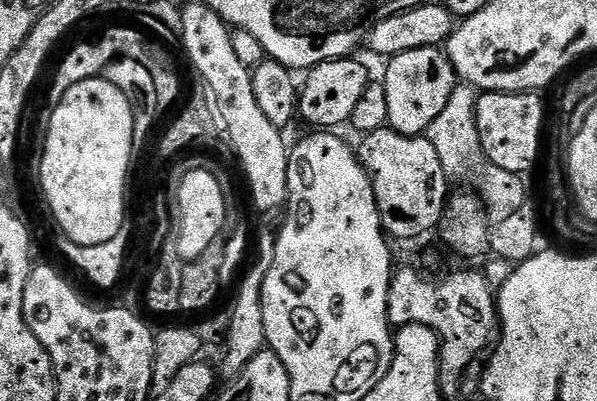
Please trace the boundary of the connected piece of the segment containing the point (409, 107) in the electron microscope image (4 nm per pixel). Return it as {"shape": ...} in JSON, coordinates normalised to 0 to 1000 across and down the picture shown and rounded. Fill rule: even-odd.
{"shape":[[[737,117],[680,127],[657,142],[648,162],[650,175],[640,185],[650,279],[648,319],[688,342],[715,334],[720,307],[734,297],[740,267],[747,267],[767,209],[749,130]]]}

